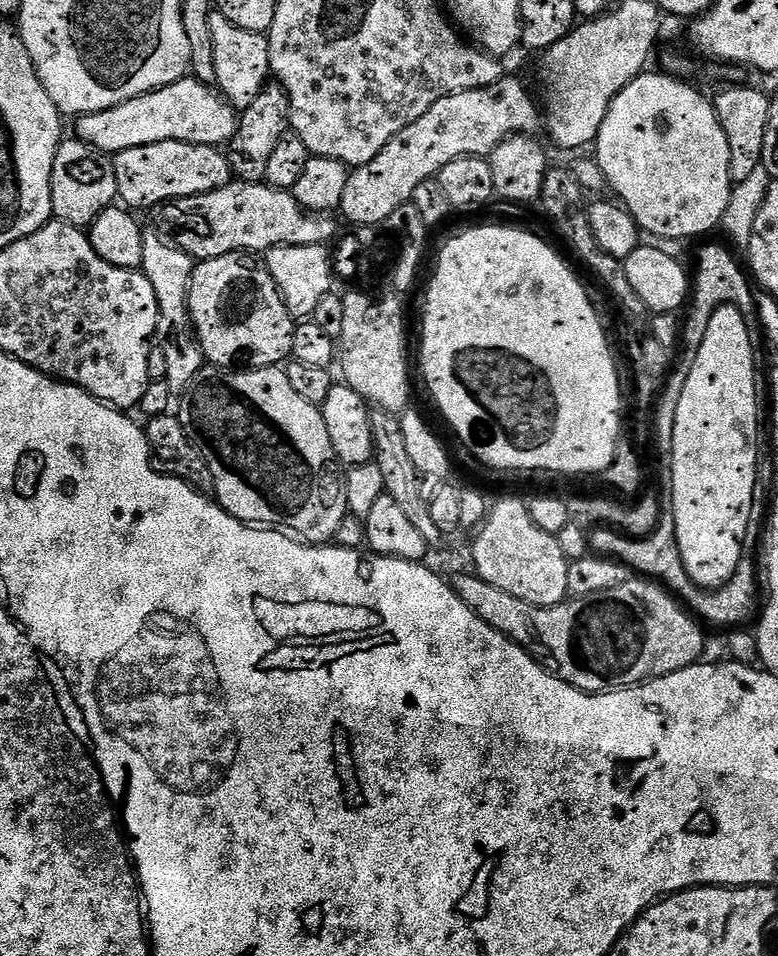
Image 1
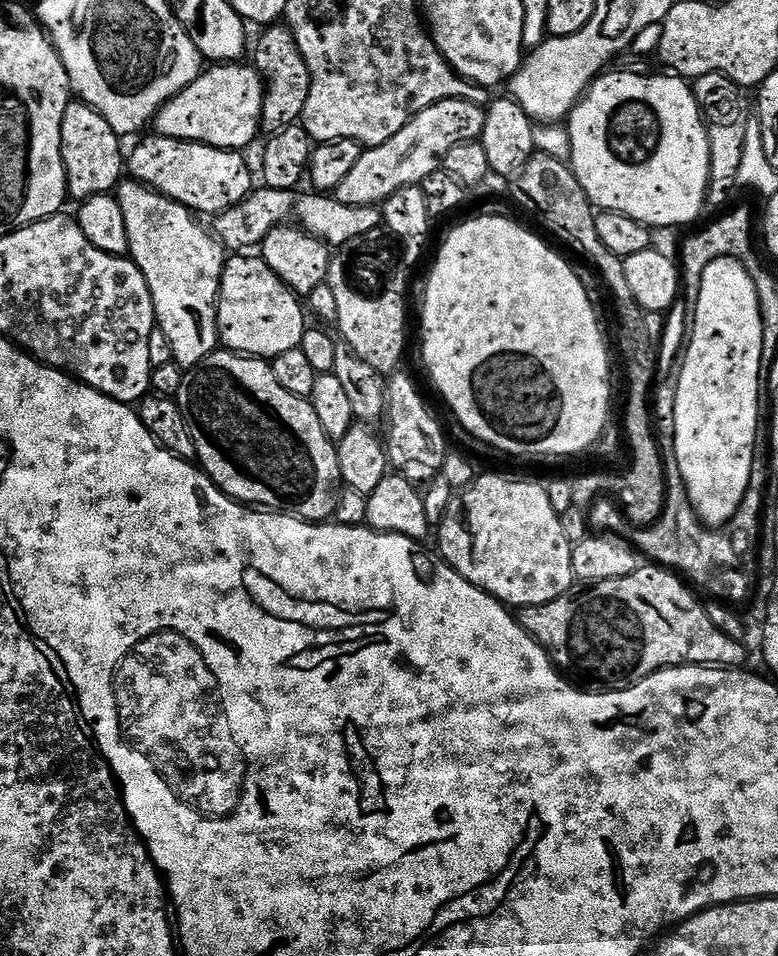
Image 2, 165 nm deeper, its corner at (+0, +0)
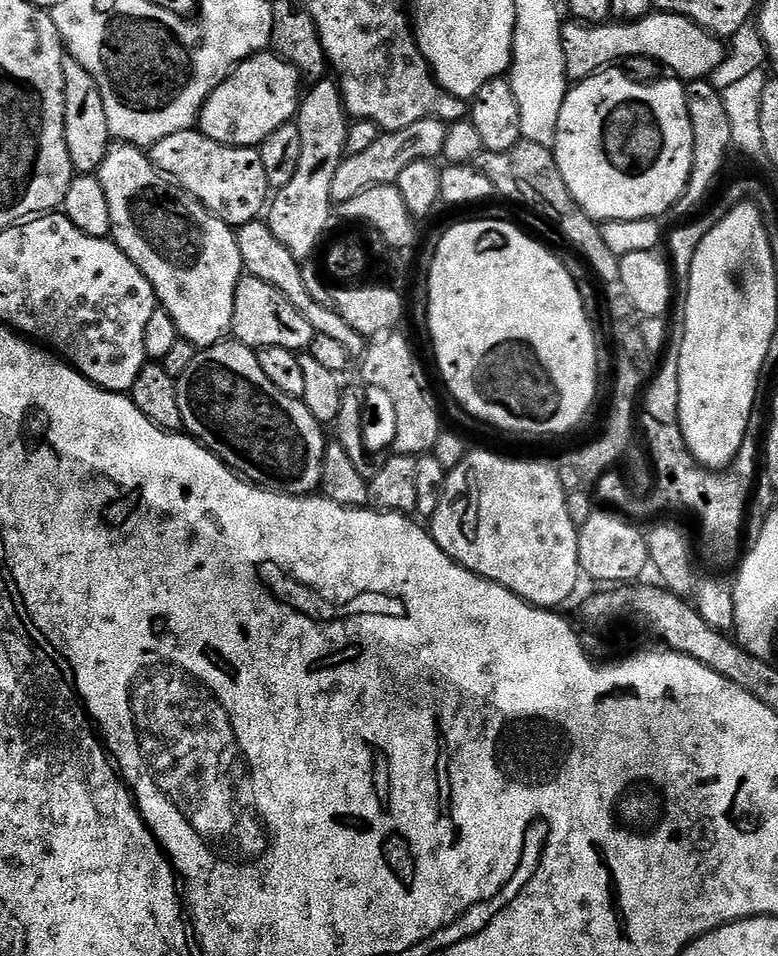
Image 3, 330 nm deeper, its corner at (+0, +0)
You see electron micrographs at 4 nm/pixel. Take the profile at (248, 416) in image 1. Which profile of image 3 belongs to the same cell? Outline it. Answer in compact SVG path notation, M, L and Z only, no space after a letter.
M229 338L219 344L197 351L194 362L190 362L190 367L176 379L176 389L178 390L178 411L182 414L182 422L184 423L183 431L212 451L237 476L243 476L252 484L258 484L260 487L268 488L272 492L282 492L286 496L311 496L319 489L326 443L325 429L316 421L314 414L310 414L310 410L306 410L303 399L290 394L282 394L282 390L278 390L278 386L274 386L274 382L270 382L270 378L266 378L265 372L262 371L262 366L258 366L258 358L253 349L247 348L235 339Z

